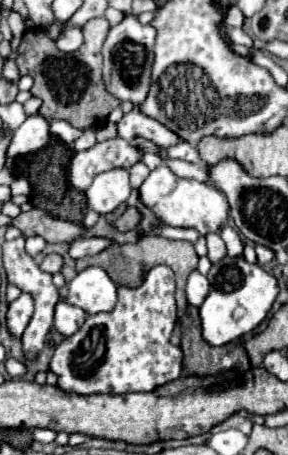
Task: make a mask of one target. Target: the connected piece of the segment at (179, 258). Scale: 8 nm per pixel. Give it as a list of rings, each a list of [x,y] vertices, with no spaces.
[[[160,235],[142,237],[144,239],[144,269],[154,265],[168,265],[176,273],[176,303],[178,317],[186,313],[186,279],[198,265],[198,255],[192,243],[186,241],[170,241]]]

